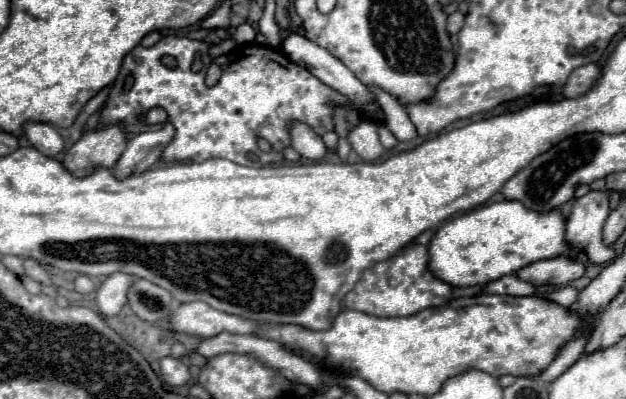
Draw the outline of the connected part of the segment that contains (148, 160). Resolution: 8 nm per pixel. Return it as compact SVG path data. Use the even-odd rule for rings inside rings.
M166 122L160 130L150 130L136 134L124 154L120 156L118 164L114 166L114 174L118 178L126 178L128 174L142 174L144 170L152 168L158 160L162 150L168 146L168 142L174 138L174 126Z

